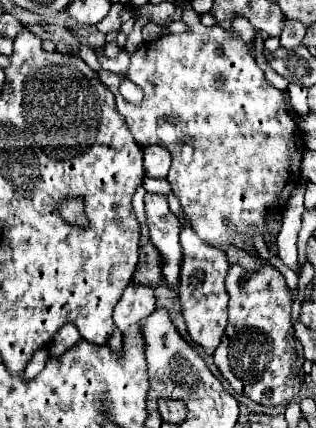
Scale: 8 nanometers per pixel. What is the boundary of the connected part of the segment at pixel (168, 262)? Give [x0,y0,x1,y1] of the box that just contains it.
[146,193,182,287]

